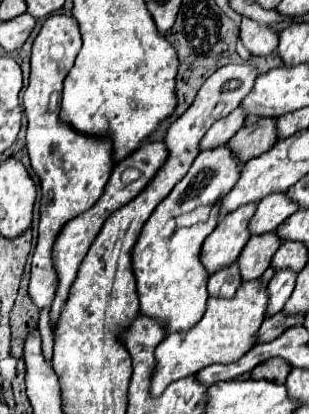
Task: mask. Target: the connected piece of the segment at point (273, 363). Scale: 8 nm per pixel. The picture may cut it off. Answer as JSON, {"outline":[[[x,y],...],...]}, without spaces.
{"outline":[[[275,357],[275,359],[267,359],[263,361],[261,365],[257,365],[253,371],[251,371],[251,377],[253,379],[267,379],[267,381],[275,381],[275,383],[283,383],[285,377],[289,375],[291,371],[291,365],[281,359],[281,357]]]}

